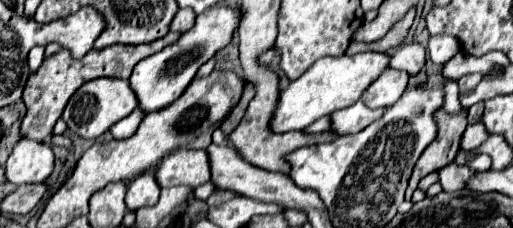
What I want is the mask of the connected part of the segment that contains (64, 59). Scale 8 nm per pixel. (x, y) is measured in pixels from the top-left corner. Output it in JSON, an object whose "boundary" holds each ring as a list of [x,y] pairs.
{"boundary":[[[168,32],[164,38],[152,42],[152,44],[140,44],[140,46],[124,46],[124,44],[114,44],[110,48],[104,48],[104,50],[92,50],[88,52],[82,60],[76,60],[72,58],[72,54],[66,52],[66,48],[62,48],[60,52],[52,54],[50,58],[46,58],[42,62],[42,66],[38,68],[38,72],[30,74],[28,82],[26,82],[26,88],[24,88],[24,104],[28,108],[24,120],[22,120],[22,134],[26,138],[32,138],[36,142],[44,142],[44,138],[48,138],[52,134],[52,128],[56,124],[56,120],[62,116],[70,96],[84,84],[84,82],[90,82],[94,78],[102,78],[102,76],[108,76],[108,78],[122,78],[122,80],[128,80],[128,76],[132,74],[132,68],[144,60],[146,56],[152,56],[156,52],[160,52],[162,48],[166,48],[168,44],[176,42],[180,38],[180,34],[174,34],[174,32]]]}

